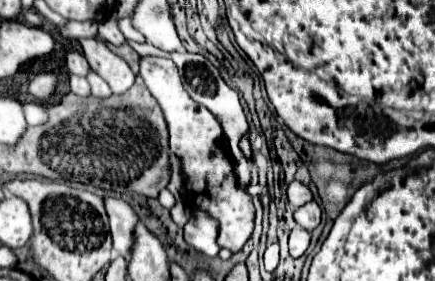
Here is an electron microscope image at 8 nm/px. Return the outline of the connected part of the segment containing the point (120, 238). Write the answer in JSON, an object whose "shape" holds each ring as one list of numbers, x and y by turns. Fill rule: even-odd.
{"shape":[[104,197,106,201,106,211,110,217,110,231,112,231,112,239,114,239,114,253,124,257,126,261,130,259,132,247,134,247,134,229,138,223,138,217,134,213,134,209,122,201,122,199,114,199,114,197]]}

